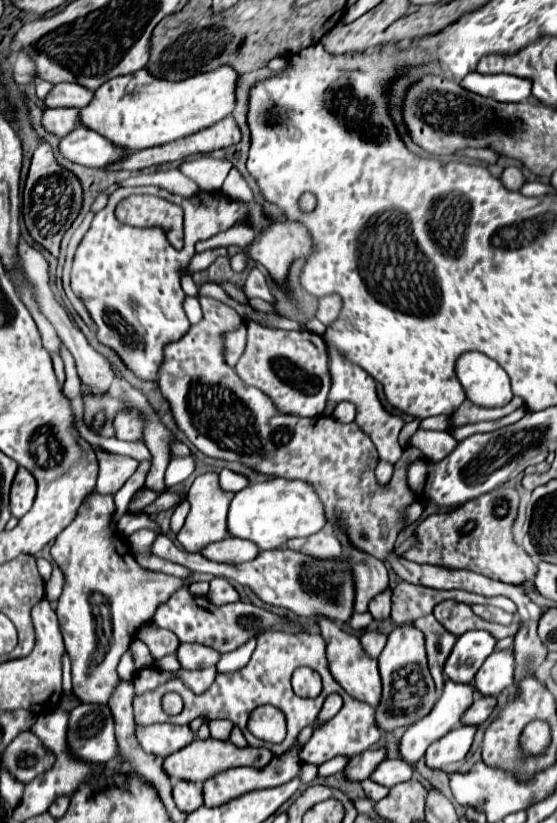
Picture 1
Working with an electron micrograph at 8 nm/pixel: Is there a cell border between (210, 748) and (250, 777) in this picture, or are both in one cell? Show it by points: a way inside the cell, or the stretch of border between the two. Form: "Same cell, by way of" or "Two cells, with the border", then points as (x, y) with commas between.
Two cells, with the border (202, 784), (205, 784), (205, 781), (212, 779), (215, 775), (227, 771), (227, 769), (246, 766), (256, 768), (267, 766), (274, 756)

